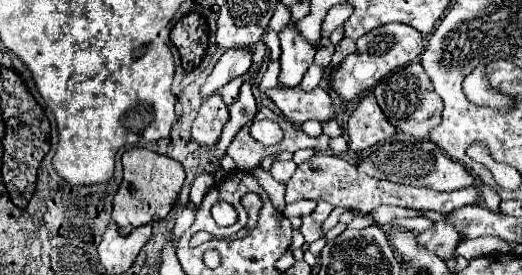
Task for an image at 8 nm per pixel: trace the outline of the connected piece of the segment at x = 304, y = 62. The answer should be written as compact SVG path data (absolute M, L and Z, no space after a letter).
M292 19L280 33L280 47L282 47L282 55L280 55L280 85L284 87L296 87L300 85L304 73L308 71L308 67L314 61L314 53L316 53L316 45L310 45L298 31L296 31L296 21Z

